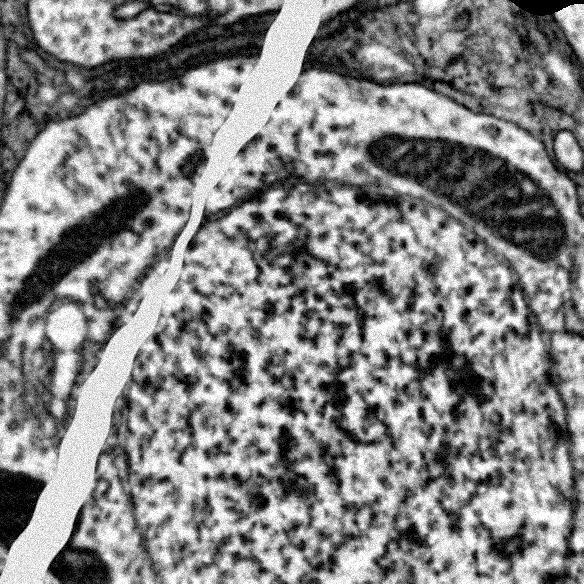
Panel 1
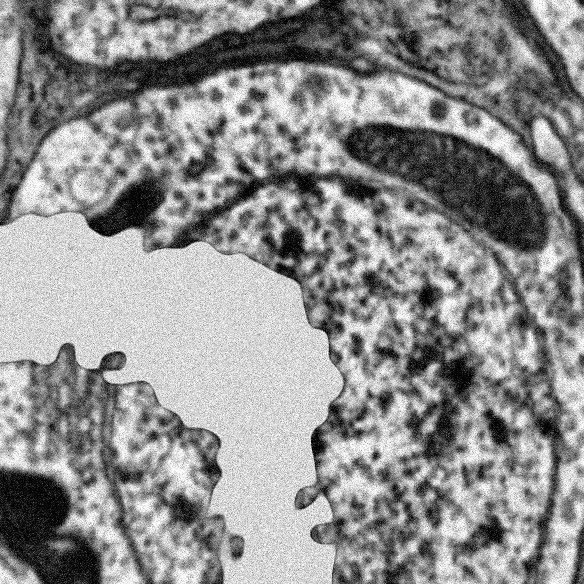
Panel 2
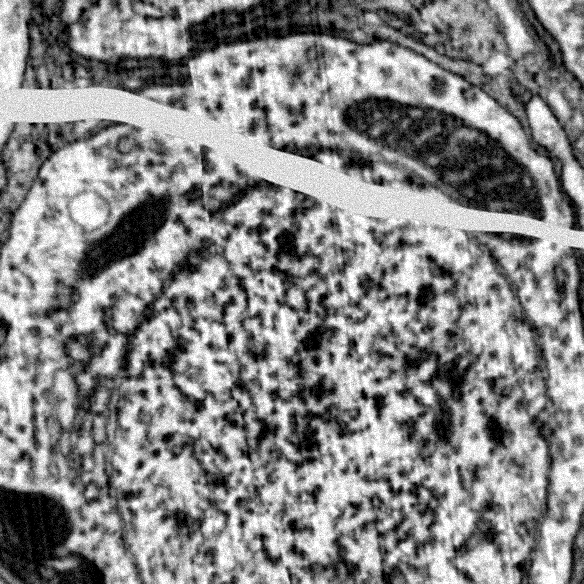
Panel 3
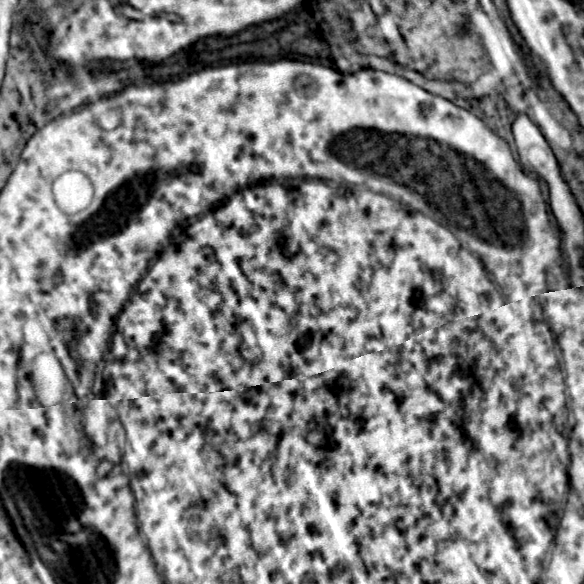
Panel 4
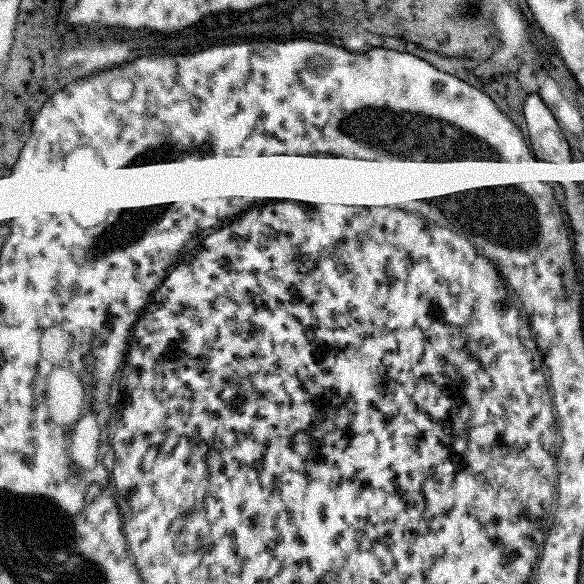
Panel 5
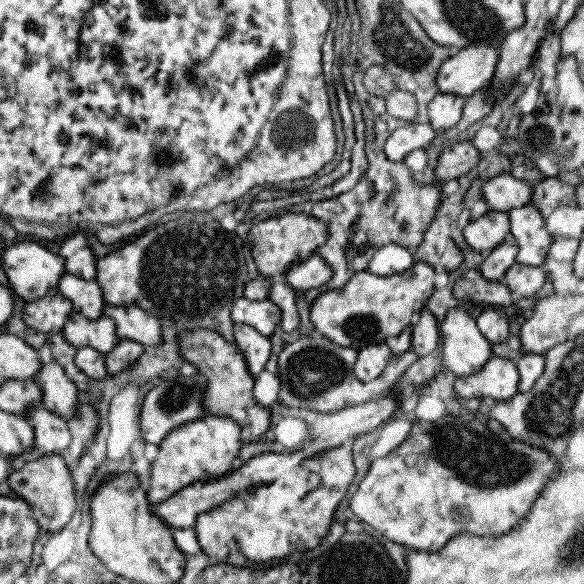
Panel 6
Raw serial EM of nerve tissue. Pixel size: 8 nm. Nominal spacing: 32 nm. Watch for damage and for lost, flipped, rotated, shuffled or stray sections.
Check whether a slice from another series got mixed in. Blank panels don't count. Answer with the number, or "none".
6

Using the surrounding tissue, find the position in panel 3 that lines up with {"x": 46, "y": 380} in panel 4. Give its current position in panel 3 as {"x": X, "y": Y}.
{"x": 62, "y": 396}

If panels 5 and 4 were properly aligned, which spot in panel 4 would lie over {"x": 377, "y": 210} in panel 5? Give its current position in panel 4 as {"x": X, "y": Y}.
{"x": 360, "y": 193}

